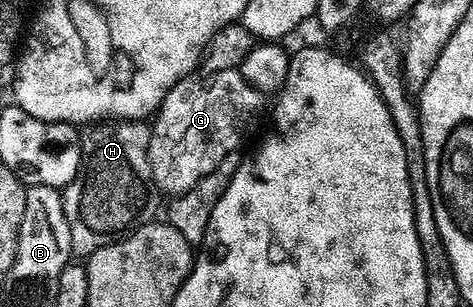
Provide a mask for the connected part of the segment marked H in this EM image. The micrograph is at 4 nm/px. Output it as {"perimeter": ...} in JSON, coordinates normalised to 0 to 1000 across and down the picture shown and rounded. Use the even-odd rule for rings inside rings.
{"perimeter":[[[203,397],[169,430],[169,547],[131,616],[148,788],[163,837],[184,840],[230,795],[230,775],[252,775],[332,713],[342,638],[313,524],[319,446],[321,420],[304,397]]]}

